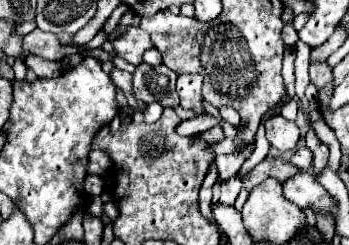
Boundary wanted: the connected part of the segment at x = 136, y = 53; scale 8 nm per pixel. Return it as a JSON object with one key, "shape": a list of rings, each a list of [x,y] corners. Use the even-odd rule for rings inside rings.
{"shape":[[[129,28],[123,32],[119,40],[113,42],[113,48],[121,58],[139,66],[143,62],[143,52],[153,48],[153,42],[141,28]]]}

